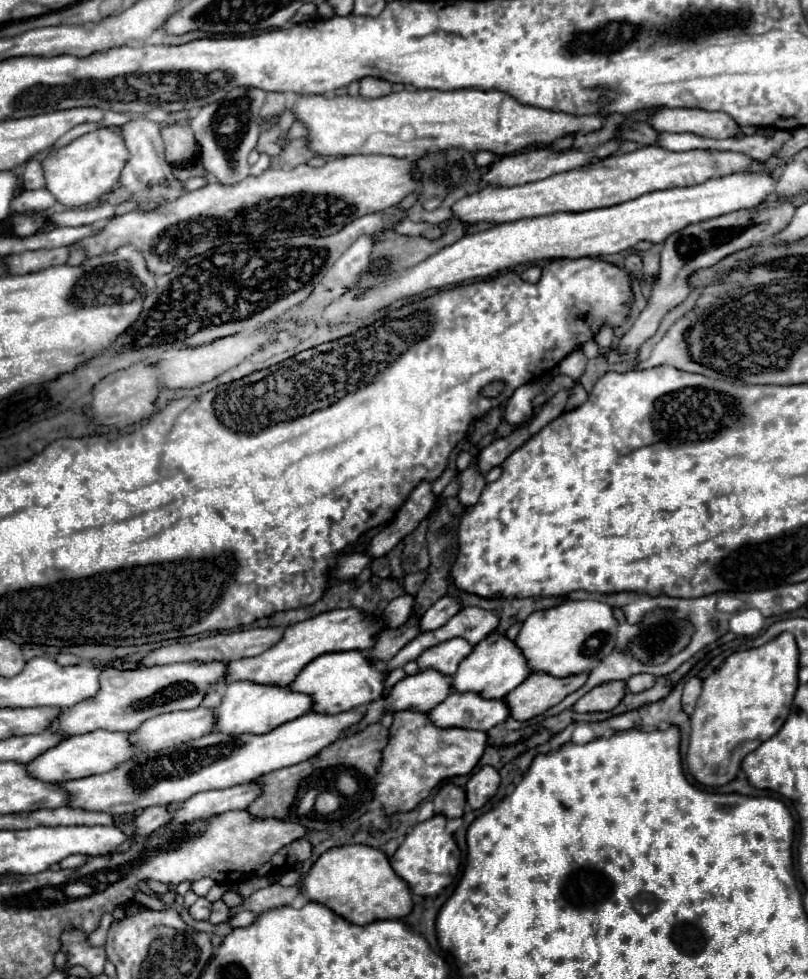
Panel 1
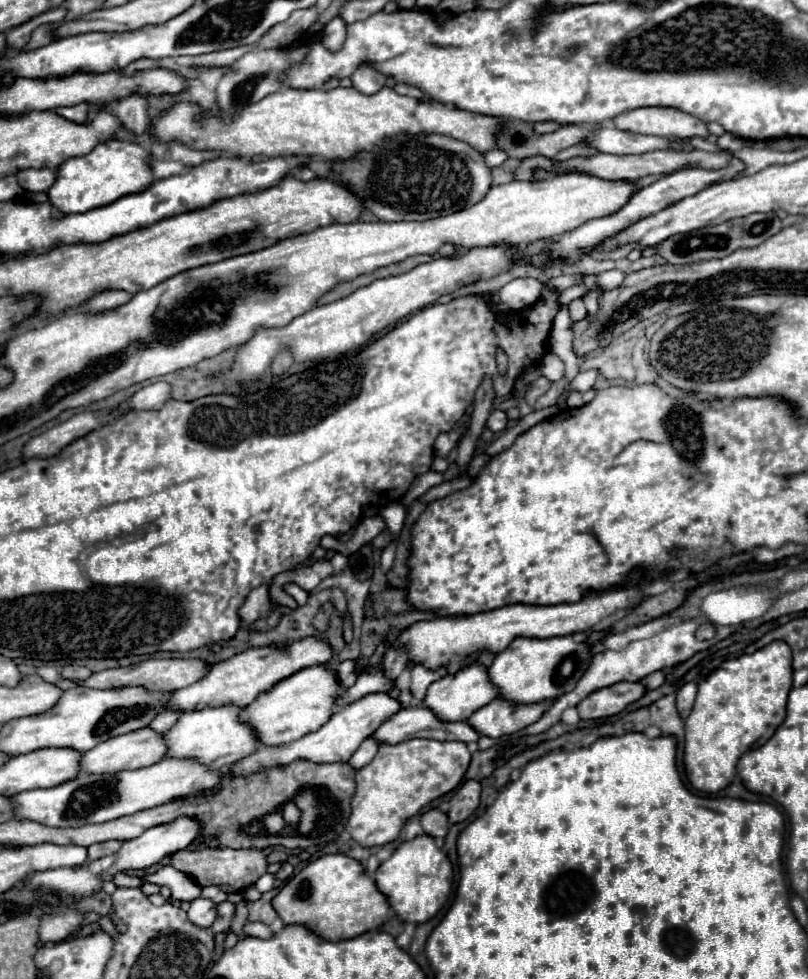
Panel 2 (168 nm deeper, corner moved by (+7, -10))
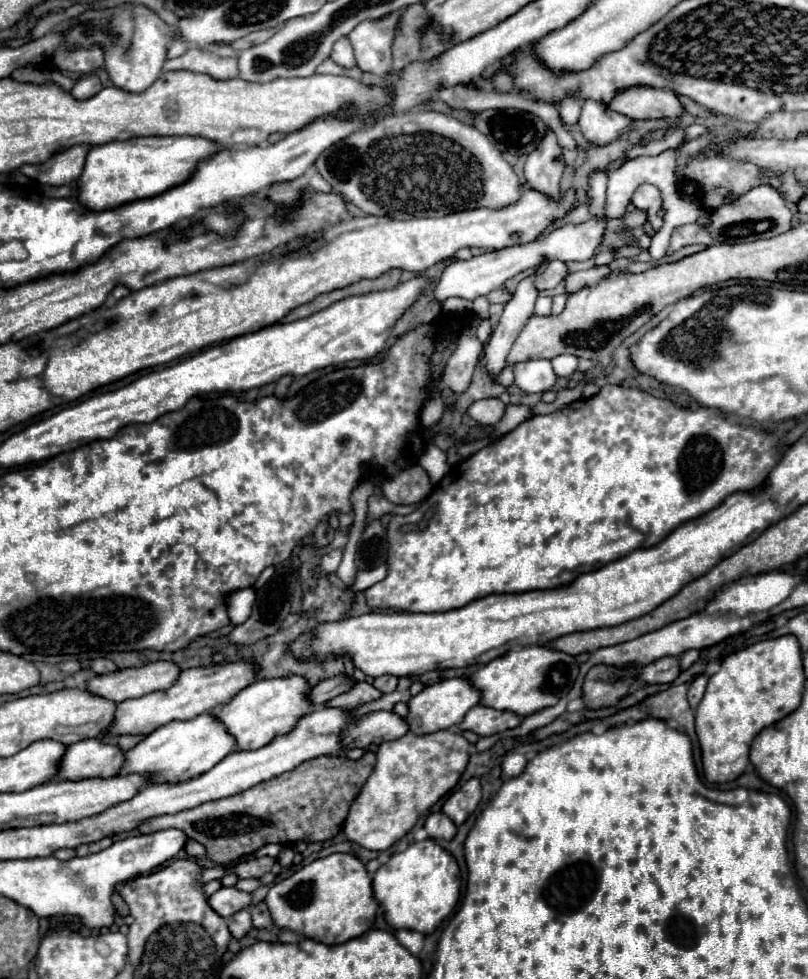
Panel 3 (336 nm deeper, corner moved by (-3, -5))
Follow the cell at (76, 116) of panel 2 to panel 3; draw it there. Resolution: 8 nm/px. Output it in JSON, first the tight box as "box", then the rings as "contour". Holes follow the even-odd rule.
{"box":[72,75,102,99],"contour":[[[88,75],[88,77],[80,77],[72,89],[72,97],[74,99],[90,99],[94,97],[98,91],[102,89],[100,85],[100,79],[96,75]]]}

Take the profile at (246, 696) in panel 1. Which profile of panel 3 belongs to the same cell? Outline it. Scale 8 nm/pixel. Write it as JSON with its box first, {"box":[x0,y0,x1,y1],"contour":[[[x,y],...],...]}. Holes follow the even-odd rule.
{"box":[120,713,236,783],"contour":[[[202,713],[186,721],[170,721],[152,731],[128,751],[128,767],[124,767],[120,775],[128,775],[128,771],[144,771],[148,775],[160,775],[160,783],[178,783],[210,771],[236,749],[236,737],[226,729],[226,725],[216,715]]]}

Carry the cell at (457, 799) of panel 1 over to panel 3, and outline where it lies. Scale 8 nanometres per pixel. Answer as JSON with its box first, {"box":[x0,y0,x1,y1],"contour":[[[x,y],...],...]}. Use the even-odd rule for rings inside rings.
{"box":[426,813,456,841],"contour":[[[432,813],[428,819],[426,819],[426,831],[432,839],[436,841],[450,841],[454,835],[456,835],[456,825],[454,821],[444,815],[444,813]]]}

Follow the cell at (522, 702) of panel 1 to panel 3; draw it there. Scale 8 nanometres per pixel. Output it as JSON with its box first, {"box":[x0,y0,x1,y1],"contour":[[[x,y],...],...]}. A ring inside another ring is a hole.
{"box":[460,705,522,737],"contour":[[[476,705],[466,713],[464,721],[460,723],[460,729],[474,731],[476,735],[482,737],[482,735],[494,735],[506,729],[514,729],[520,723],[522,723],[522,717],[512,711],[498,711],[486,705]]]}

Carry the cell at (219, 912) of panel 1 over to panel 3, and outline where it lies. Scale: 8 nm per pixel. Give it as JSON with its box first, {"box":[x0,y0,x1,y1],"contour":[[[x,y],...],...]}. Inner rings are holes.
{"box":[226,909,252,939],"contour":[[[248,909],[236,911],[234,915],[230,915],[226,919],[226,923],[228,923],[228,929],[230,929],[232,937],[236,937],[236,939],[242,939],[250,931],[250,927],[252,927],[252,919],[250,919]]]}

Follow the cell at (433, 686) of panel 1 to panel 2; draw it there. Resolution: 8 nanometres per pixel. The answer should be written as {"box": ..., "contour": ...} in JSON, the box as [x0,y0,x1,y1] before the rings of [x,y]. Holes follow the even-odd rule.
{"box":[230,694,400,776],"contour":[[[388,694],[364,696],[362,700],[356,700],[356,702],[346,704],[340,710],[336,710],[330,716],[330,720],[322,728],[318,728],[316,732],[310,732],[310,734],[306,734],[300,740],[290,742],[290,744],[262,746],[262,748],[258,748],[258,752],[252,752],[250,756],[244,756],[242,760],[232,764],[230,768],[238,768],[238,776],[252,776],[252,774],[262,772],[262,770],[270,770],[270,768],[276,768],[276,766],[286,766],[286,764],[290,764],[298,758],[304,758],[304,760],[310,760],[310,762],[316,762],[316,764],[330,764],[334,760],[348,762],[350,756],[356,752],[356,748],[362,744],[362,740],[372,736],[374,730],[384,720],[388,720],[392,714],[396,714],[398,710],[400,710],[398,700],[390,698]]]}

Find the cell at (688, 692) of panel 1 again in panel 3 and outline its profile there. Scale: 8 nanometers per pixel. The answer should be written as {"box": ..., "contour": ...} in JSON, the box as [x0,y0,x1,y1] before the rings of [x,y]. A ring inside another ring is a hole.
{"box":[688,675,708,709],"contour":[[[698,675],[698,677],[692,681],[692,685],[690,685],[690,689],[688,689],[688,703],[690,703],[692,709],[698,707],[700,699],[702,699],[702,695],[704,695],[704,691],[706,691],[706,683],[708,683],[708,675]]]}

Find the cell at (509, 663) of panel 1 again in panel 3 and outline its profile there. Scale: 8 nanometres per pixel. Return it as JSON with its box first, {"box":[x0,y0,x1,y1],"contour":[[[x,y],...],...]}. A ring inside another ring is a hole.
{"box":[408,677,482,733],"contour":[[[456,677],[456,679],[442,679],[434,685],[424,687],[424,691],[420,691],[418,695],[410,697],[408,705],[410,705],[410,713],[408,713],[408,725],[410,731],[414,733],[434,733],[440,729],[450,729],[462,723],[464,715],[476,707],[482,699],[482,693],[464,677]]]}

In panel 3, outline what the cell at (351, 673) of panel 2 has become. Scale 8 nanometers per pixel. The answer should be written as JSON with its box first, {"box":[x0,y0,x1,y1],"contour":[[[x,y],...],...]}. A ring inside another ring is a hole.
{"box":[310,673,356,705],"contour":[[[346,673],[334,675],[334,677],[330,677],[330,679],[320,681],[320,683],[310,691],[310,699],[312,699],[314,703],[318,703],[318,705],[328,703],[328,701],[334,699],[336,695],[350,691],[350,689],[354,687],[354,683],[356,683],[356,681],[350,679]]]}

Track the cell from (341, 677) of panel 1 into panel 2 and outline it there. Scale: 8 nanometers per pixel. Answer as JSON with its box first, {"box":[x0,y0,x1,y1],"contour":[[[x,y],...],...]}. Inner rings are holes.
{"box":[240,666,340,746],"contour":[[[326,666],[302,668],[274,684],[274,688],[256,696],[252,704],[244,706],[240,712],[240,720],[252,726],[254,736],[262,746],[290,744],[326,724],[326,720],[332,716],[336,694],[340,694],[340,684],[334,670]]]}

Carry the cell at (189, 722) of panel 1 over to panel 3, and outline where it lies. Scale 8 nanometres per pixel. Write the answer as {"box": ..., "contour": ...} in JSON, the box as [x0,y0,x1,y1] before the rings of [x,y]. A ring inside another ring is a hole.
{"box":[58,739,126,779],"contour":[[[86,739],[68,747],[58,777],[62,779],[88,779],[88,777],[112,777],[124,767],[126,751],[118,745],[104,743],[102,739]]]}

